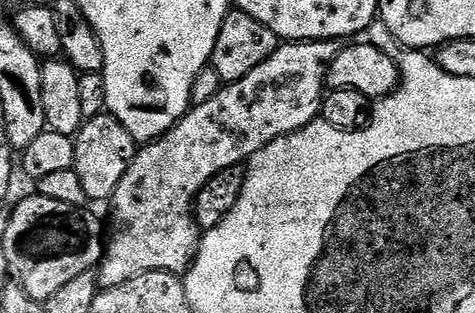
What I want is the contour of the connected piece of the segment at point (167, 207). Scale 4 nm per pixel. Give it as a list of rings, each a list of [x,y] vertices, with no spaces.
[[[336,41],[285,42],[278,45],[277,51],[267,56],[259,68],[247,72],[243,80],[222,85],[221,91],[211,96],[207,104],[192,107],[162,138],[144,143],[138,149],[127,172],[123,172],[123,180],[119,180],[119,188],[115,188],[111,199],[113,231],[110,234],[108,231],[101,260],[95,267],[97,284],[101,290],[119,288],[119,284],[127,284],[127,280],[152,270],[184,275],[197,254],[199,231],[193,219],[193,200],[203,184],[207,184],[207,180],[211,180],[211,176],[223,168],[241,166],[275,139],[318,121],[321,100],[327,93],[325,77],[338,49]]]

